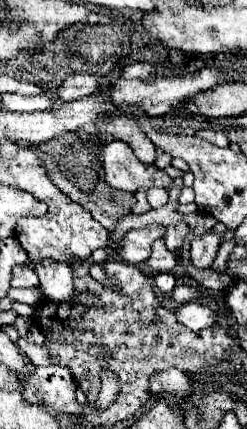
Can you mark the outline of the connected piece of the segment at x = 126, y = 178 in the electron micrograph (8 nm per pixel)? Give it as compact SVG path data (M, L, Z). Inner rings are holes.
M111 141L101 149L107 185L121 191L137 191L151 187L171 187L173 179L155 165L141 163L131 147L123 141Z

